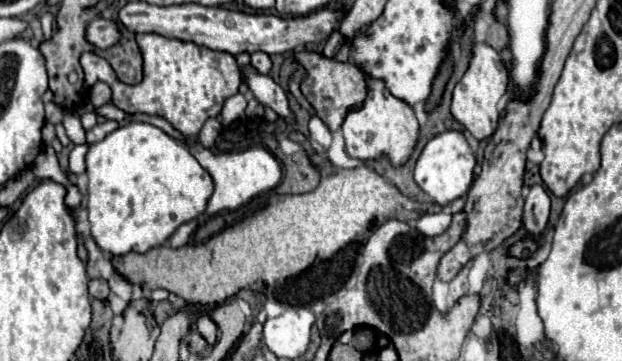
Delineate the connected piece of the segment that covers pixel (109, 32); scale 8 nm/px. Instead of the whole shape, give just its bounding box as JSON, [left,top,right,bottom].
[86,17,122,49]

